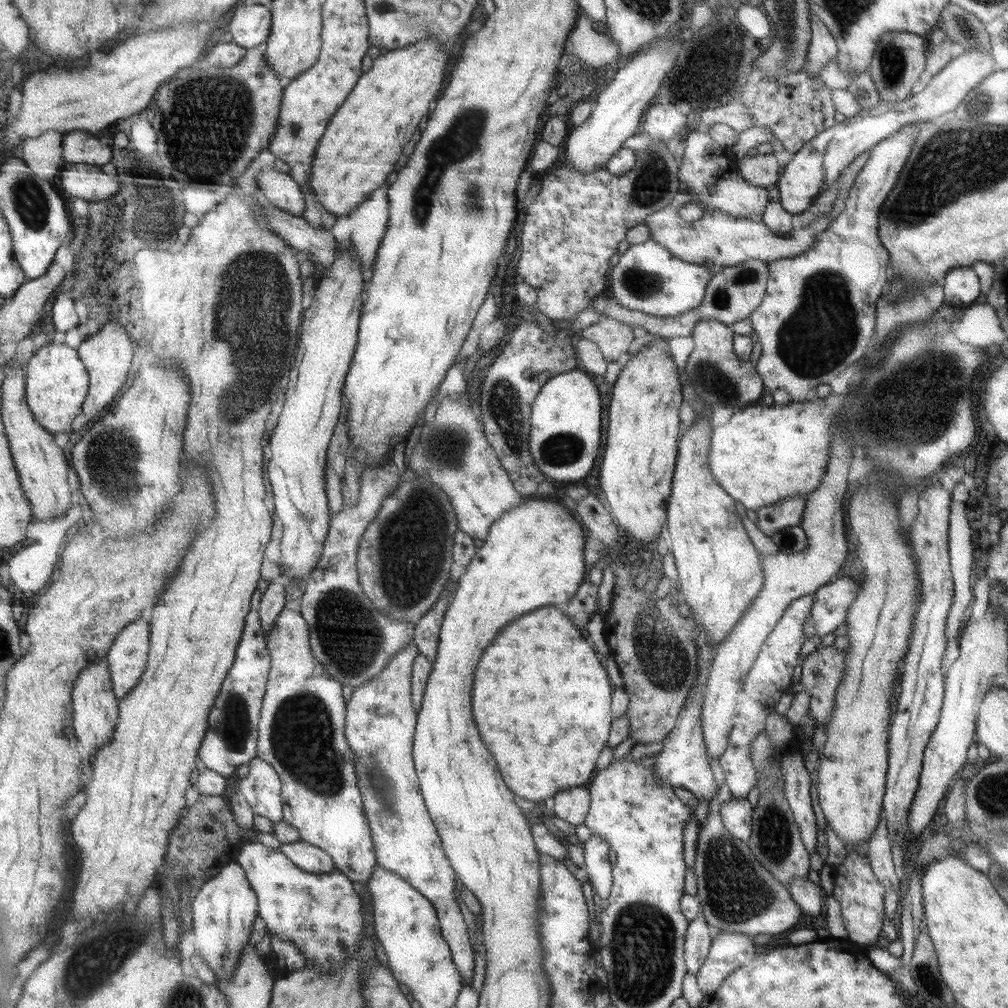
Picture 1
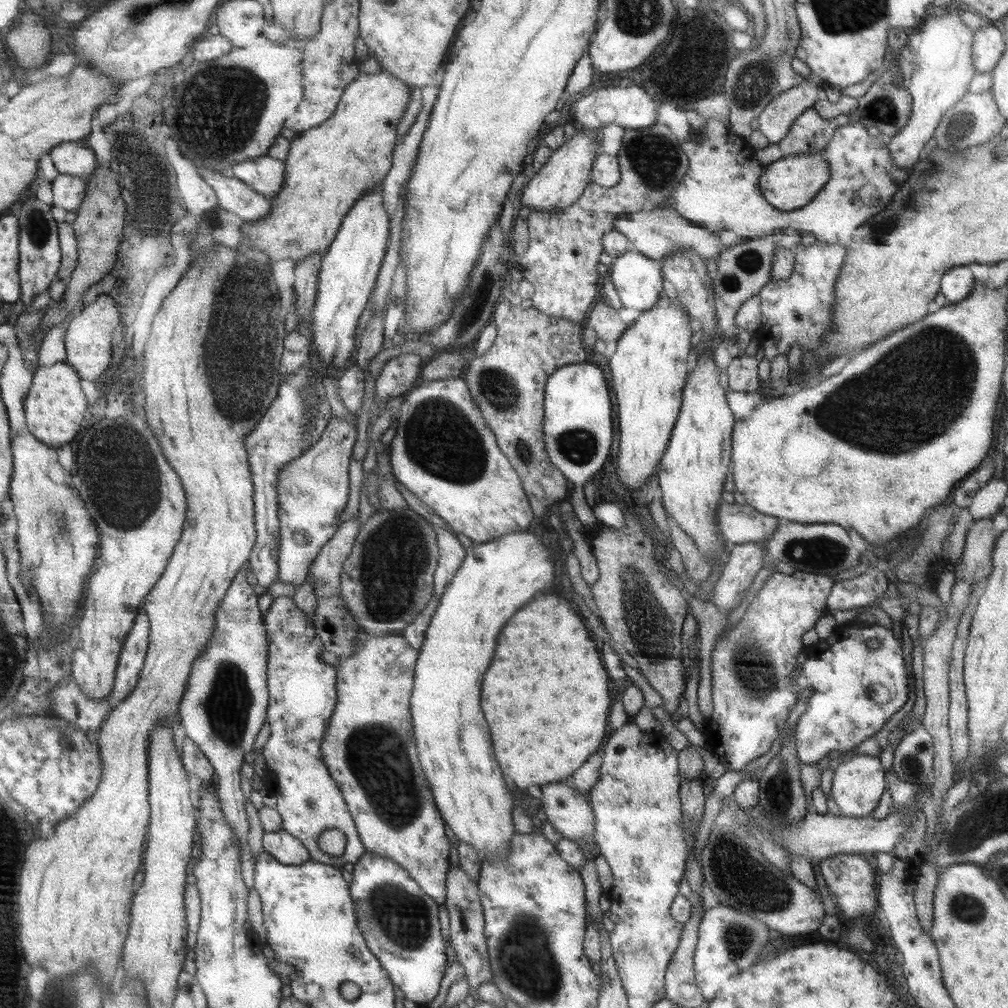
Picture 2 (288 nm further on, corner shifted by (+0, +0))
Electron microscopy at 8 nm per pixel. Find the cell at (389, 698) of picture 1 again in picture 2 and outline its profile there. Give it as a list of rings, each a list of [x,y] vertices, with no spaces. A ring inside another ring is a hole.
[[[359,634],[359,652],[339,660],[339,704],[323,738],[325,762],[345,794],[369,852],[401,864],[439,904],[447,904],[451,840],[437,808],[415,734],[413,694],[421,648],[405,636]]]

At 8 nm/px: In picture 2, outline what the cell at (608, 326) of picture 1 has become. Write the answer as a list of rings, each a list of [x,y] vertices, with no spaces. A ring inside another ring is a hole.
[[[605,302],[597,304],[593,310],[591,310],[591,316],[589,316],[589,326],[595,328],[597,336],[603,340],[603,342],[619,342],[621,336],[629,330],[627,324],[621,320],[621,316],[617,314],[617,310]]]

